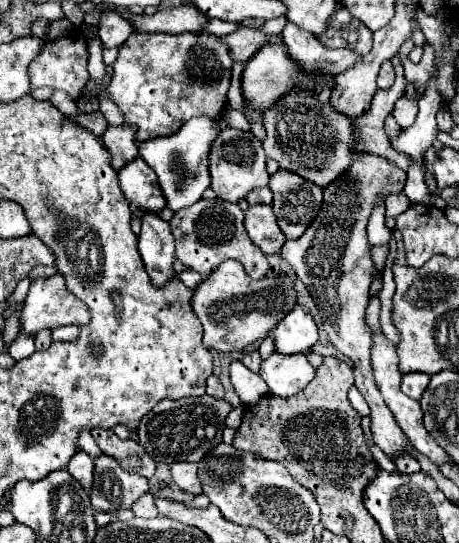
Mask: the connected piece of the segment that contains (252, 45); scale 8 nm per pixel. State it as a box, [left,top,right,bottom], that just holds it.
[222,27,282,62]

